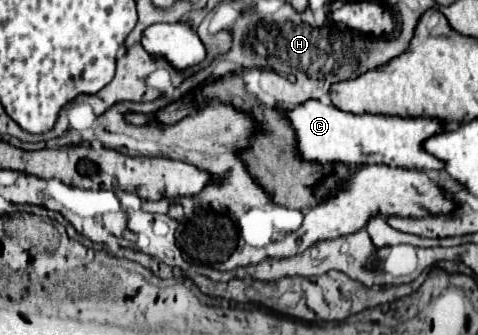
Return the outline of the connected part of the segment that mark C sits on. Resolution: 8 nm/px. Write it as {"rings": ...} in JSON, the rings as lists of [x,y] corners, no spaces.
{"rings":[[[308,100],[304,106],[296,106],[294,110],[286,112],[288,120],[292,122],[296,136],[298,136],[298,150],[302,158],[318,164],[348,164],[348,166],[360,166],[360,164],[386,164],[386,166],[398,166],[398,168],[418,168],[418,170],[444,170],[444,164],[436,160],[436,156],[428,156],[420,144],[428,140],[428,136],[434,136],[436,132],[444,132],[442,122],[432,118],[398,118],[398,116],[380,116],[380,114],[352,114],[342,112],[336,106],[324,106],[318,100]]]}

